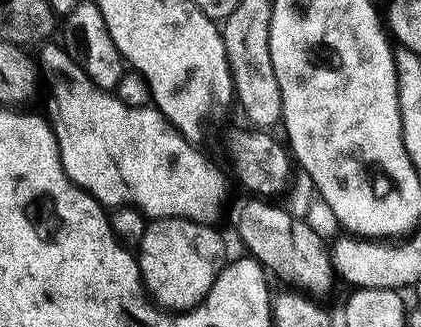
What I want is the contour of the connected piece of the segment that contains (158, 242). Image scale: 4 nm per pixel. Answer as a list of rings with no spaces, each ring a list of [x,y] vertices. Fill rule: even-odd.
[[[159,217],[146,224],[139,246],[141,280],[149,296],[162,309],[193,309],[211,291],[226,260],[225,241],[213,228],[212,224],[188,221],[186,217]]]

